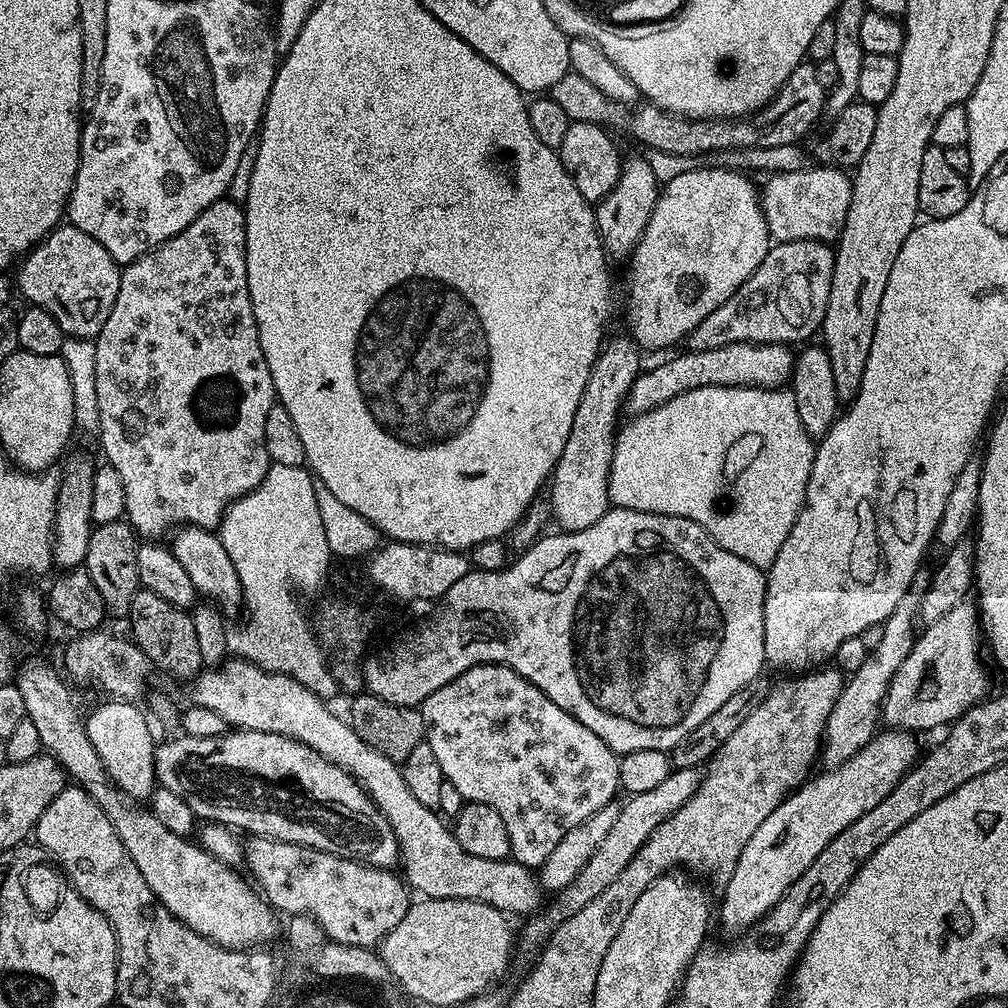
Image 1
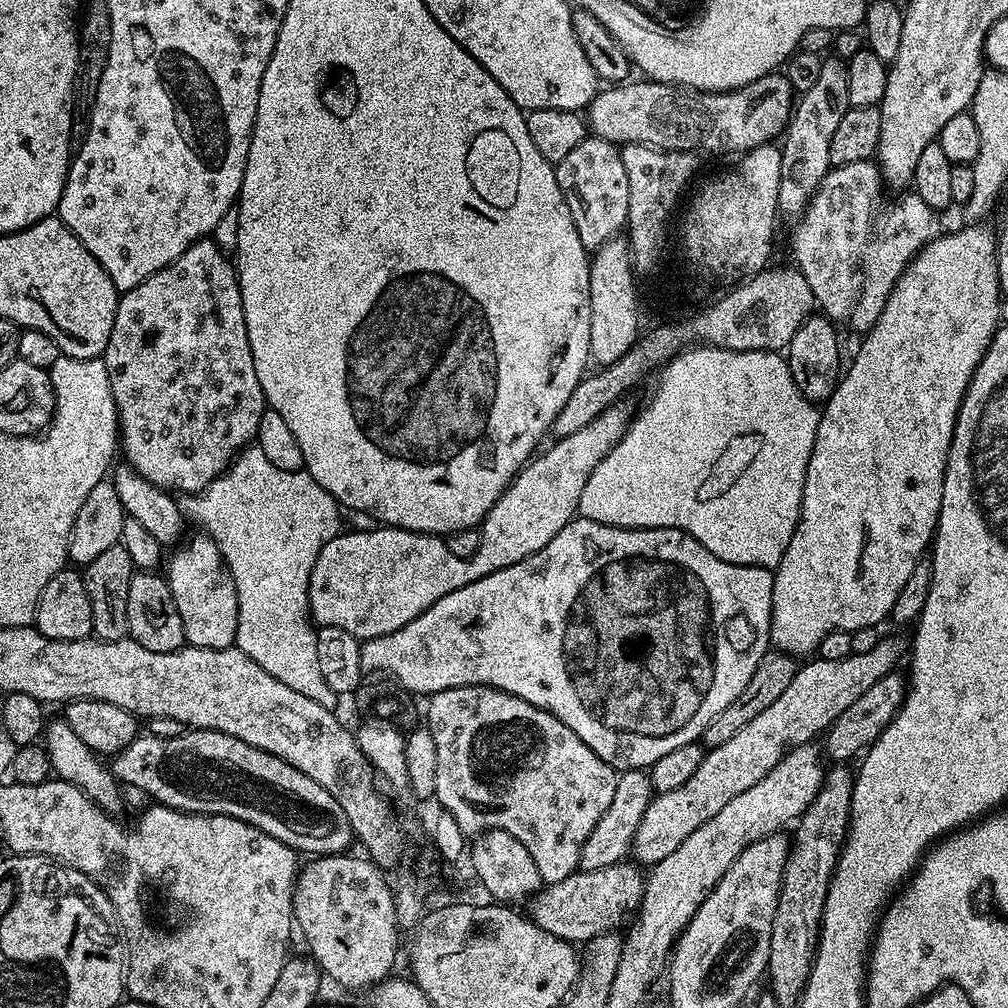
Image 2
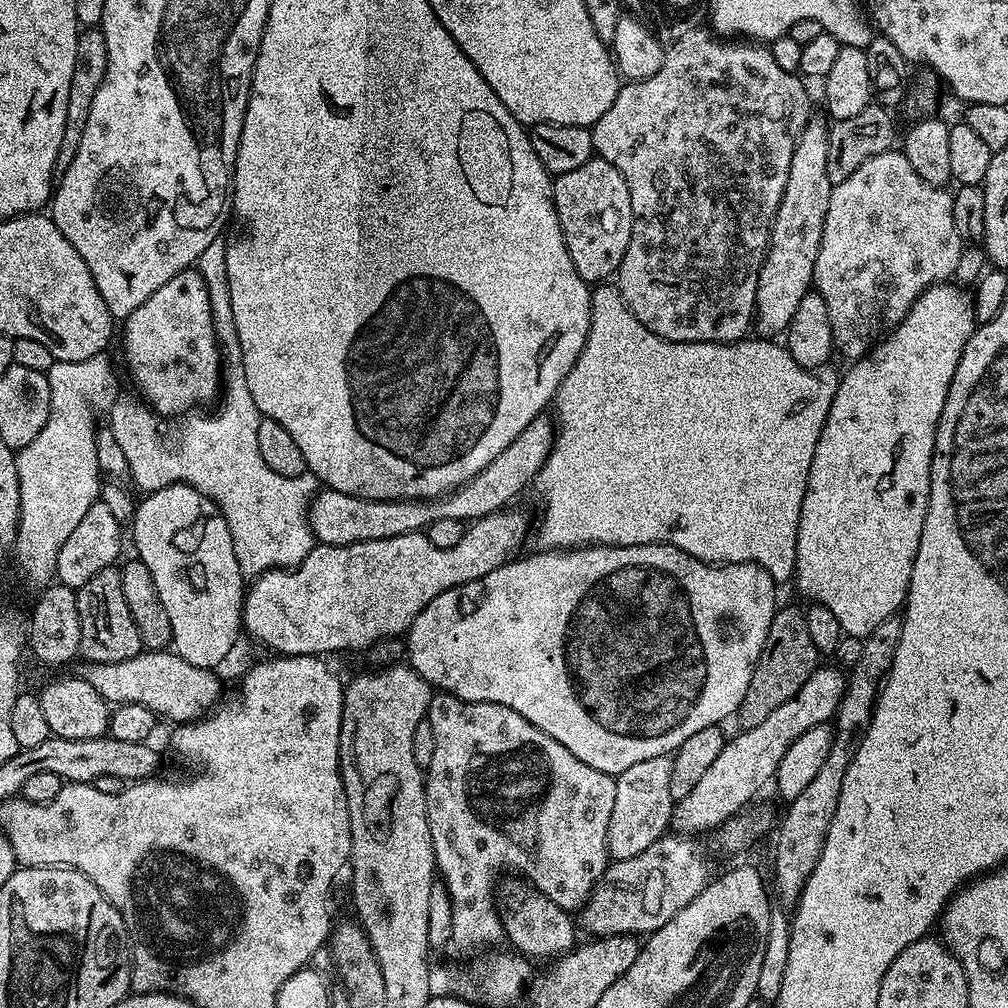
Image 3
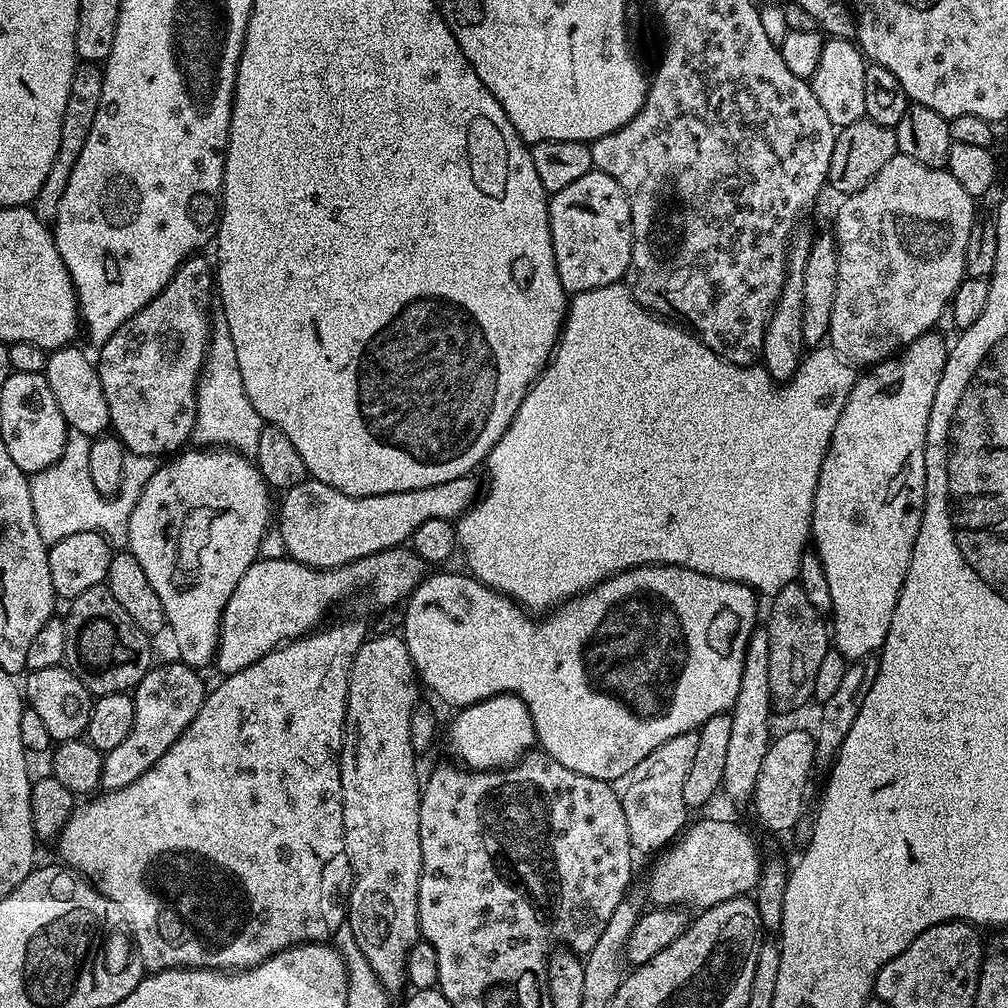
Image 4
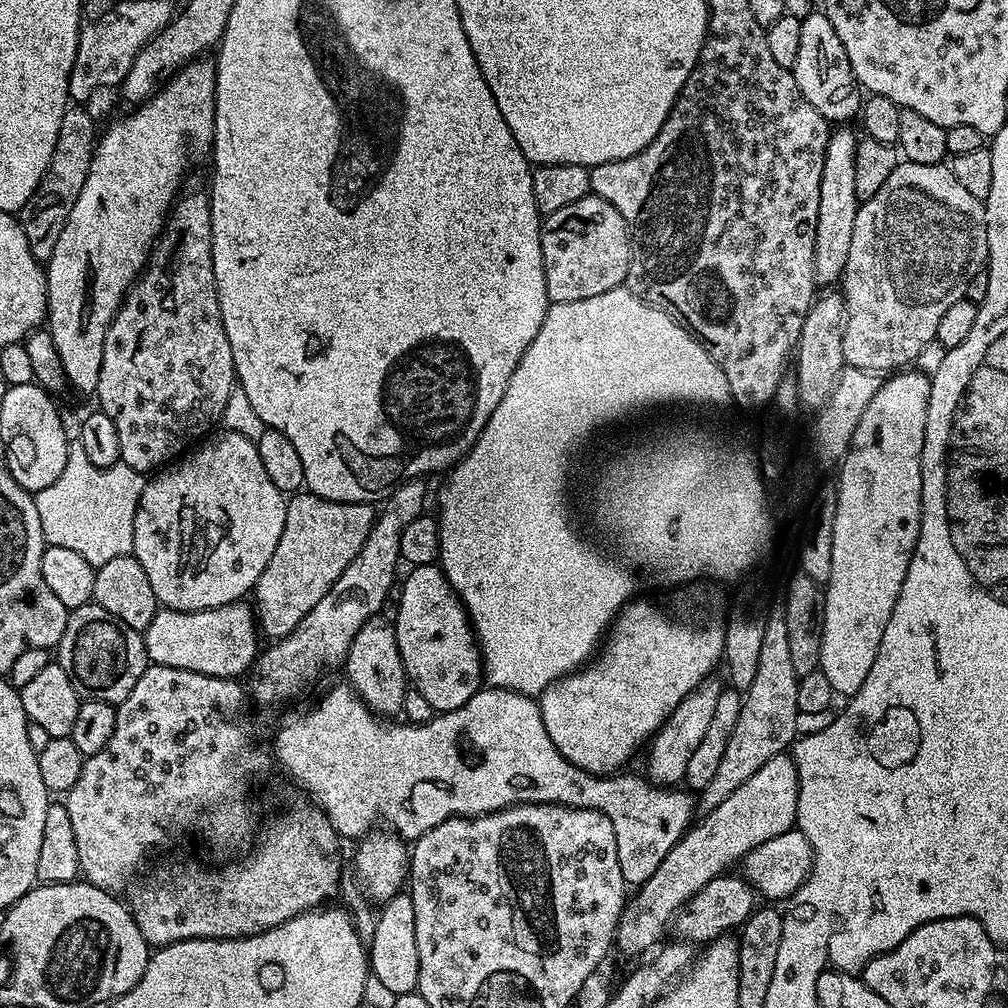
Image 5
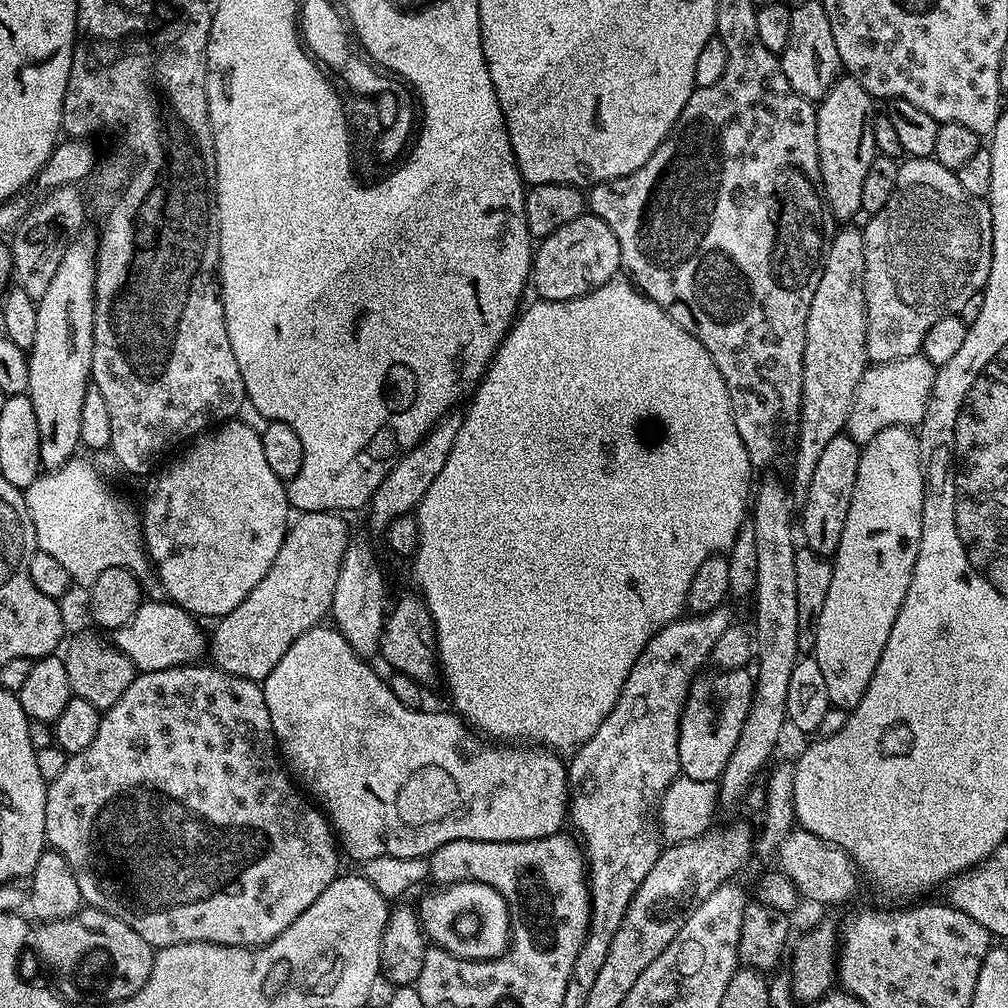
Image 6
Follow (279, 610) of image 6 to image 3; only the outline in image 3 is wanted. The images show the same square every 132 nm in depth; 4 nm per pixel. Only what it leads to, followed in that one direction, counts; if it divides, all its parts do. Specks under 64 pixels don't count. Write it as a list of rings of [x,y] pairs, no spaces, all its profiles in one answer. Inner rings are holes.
[[[541,414],[486,466],[458,488],[435,500],[361,500],[358,496],[342,494],[333,488],[317,491],[308,508],[308,525],[313,537],[321,544],[346,546],[358,542],[374,542],[378,538],[398,538],[398,534],[410,534],[426,530],[430,522],[438,518],[458,518],[471,522],[486,518],[495,512],[502,512],[513,503],[512,500],[524,487],[535,481],[546,458],[552,453],[557,429],[553,421]]]

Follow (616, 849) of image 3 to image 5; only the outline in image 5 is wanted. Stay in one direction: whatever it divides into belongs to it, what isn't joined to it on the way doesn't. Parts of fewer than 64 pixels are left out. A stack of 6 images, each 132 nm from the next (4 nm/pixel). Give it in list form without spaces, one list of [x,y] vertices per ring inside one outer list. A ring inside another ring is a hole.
[[[709,678],[700,687],[695,688],[681,704],[672,712],[671,718],[660,728],[652,738],[648,754],[647,779],[656,786],[676,786],[683,781],[686,766],[694,750],[702,743],[702,737],[714,718],[714,706],[722,691],[722,685],[716,678]]]

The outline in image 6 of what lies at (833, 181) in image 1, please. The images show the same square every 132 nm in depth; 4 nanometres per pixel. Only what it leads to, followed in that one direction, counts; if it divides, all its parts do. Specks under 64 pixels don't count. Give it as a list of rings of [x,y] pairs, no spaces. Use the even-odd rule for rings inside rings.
[[[908,158],[900,164],[898,186],[894,186],[894,194],[890,196],[890,202],[882,210],[871,213],[867,219],[868,225],[863,225],[862,228],[864,233],[864,297],[868,315],[866,350],[872,364],[898,362],[902,358],[917,355],[923,349],[926,334],[930,330],[930,326],[934,326],[934,322],[947,316],[957,315],[969,298],[983,293],[984,284],[988,281],[992,265],[992,215],[988,209],[987,199],[971,196],[966,194],[966,190],[962,190],[962,182],[958,182],[953,169],[942,166],[935,158]]]

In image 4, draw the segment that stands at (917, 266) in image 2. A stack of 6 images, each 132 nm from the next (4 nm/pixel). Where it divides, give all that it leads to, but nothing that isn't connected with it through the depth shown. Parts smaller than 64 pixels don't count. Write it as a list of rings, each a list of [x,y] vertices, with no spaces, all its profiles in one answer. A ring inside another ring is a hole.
[[[933,330],[919,336],[889,360],[871,365],[865,376],[864,373],[857,375],[818,474],[810,540],[822,562],[822,570],[826,570],[826,583],[830,585],[830,636],[835,651],[848,662],[879,653],[884,647],[890,618],[894,618],[894,606],[898,606],[898,594],[914,554],[914,542],[924,517],[924,447],[930,406],[934,406],[934,394],[938,394],[938,382],[950,347],[949,341],[944,341],[938,333]]]

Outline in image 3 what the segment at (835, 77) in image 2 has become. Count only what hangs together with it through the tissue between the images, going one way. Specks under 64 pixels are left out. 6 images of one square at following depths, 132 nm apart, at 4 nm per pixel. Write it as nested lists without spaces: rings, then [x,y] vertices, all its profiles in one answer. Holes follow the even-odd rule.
[[[813,115],[794,146],[790,178],[786,178],[784,197],[772,223],[768,256],[760,269],[756,291],[754,332],[760,338],[783,337],[790,326],[790,318],[794,318],[794,310],[798,310],[802,298],[806,298],[806,294],[814,288],[814,262],[818,262],[818,246],[822,246],[822,226],[826,226],[826,210],[830,210],[833,186],[830,174],[826,174],[830,124],[821,116]]]

